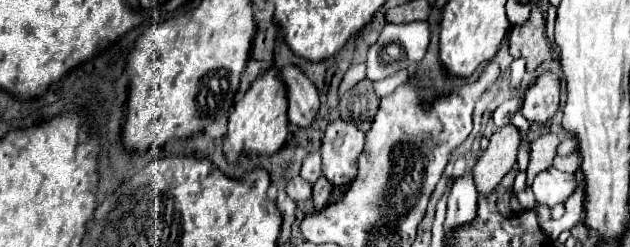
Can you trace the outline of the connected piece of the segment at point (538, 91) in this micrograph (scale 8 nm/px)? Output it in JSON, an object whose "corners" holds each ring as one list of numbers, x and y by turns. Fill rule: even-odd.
{"corners":[[546,73,528,85,520,109,528,121,546,123,554,117,560,103,560,81,560,75]]}

